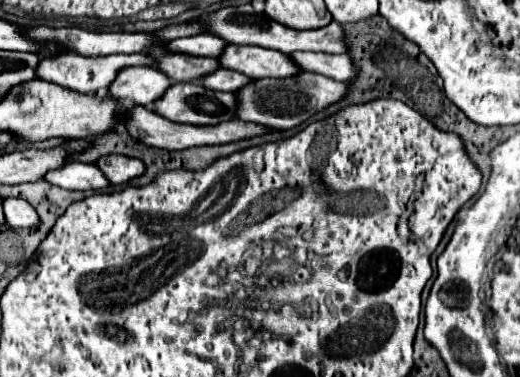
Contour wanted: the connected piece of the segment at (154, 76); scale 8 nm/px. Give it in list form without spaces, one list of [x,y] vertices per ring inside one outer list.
[[[127,67],[119,71],[117,79],[109,87],[109,95],[121,101],[151,107],[155,101],[159,101],[167,87],[171,87],[171,79],[155,69],[155,67]]]

